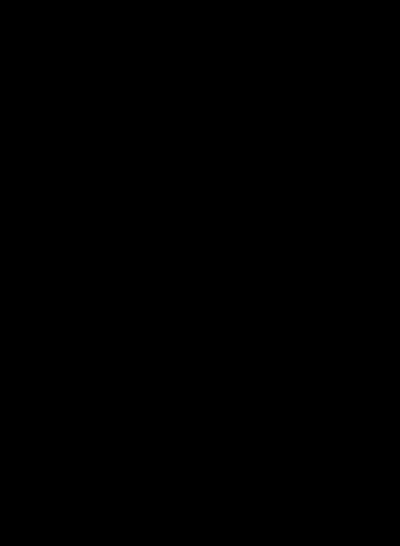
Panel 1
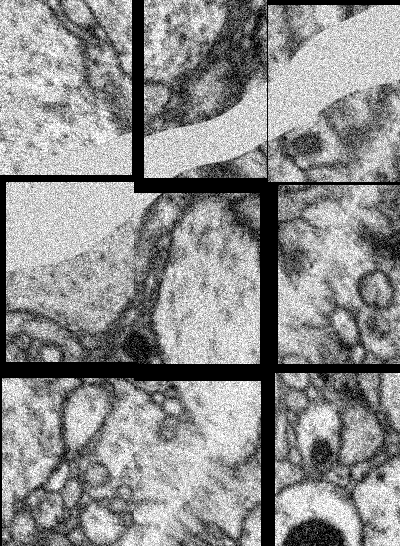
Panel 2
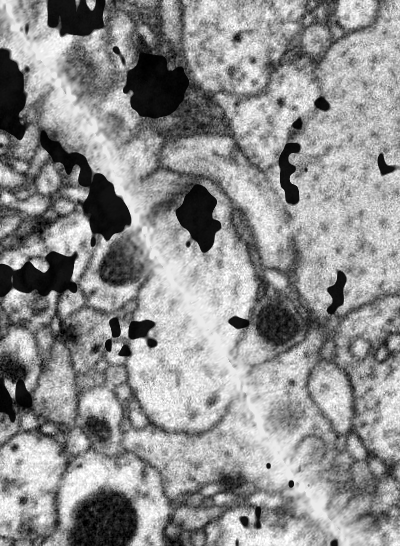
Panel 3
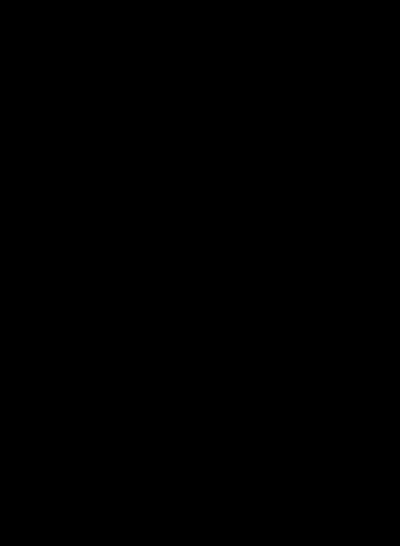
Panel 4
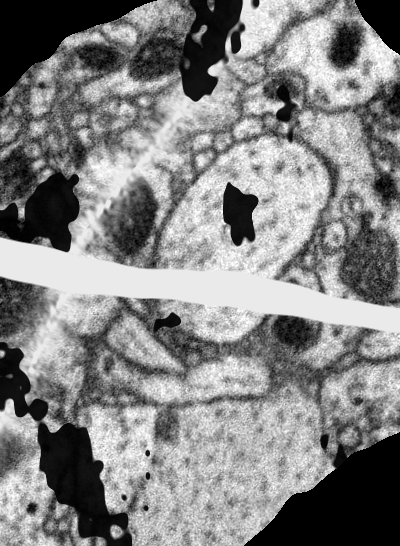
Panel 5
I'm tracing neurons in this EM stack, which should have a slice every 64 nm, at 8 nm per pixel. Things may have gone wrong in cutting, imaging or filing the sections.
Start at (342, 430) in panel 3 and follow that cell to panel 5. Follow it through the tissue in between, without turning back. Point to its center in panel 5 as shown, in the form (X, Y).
(386, 341)

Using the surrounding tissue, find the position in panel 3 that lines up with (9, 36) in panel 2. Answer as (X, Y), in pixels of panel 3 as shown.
(375, 72)

